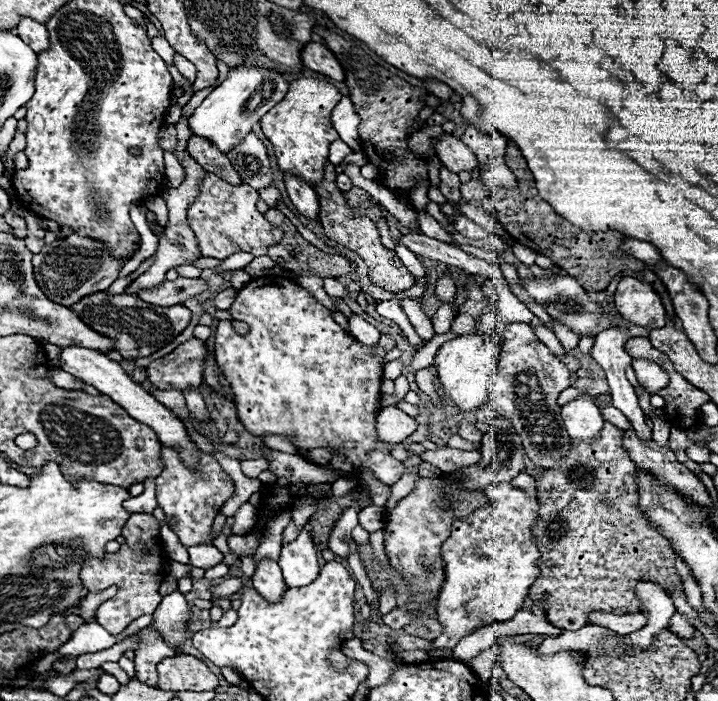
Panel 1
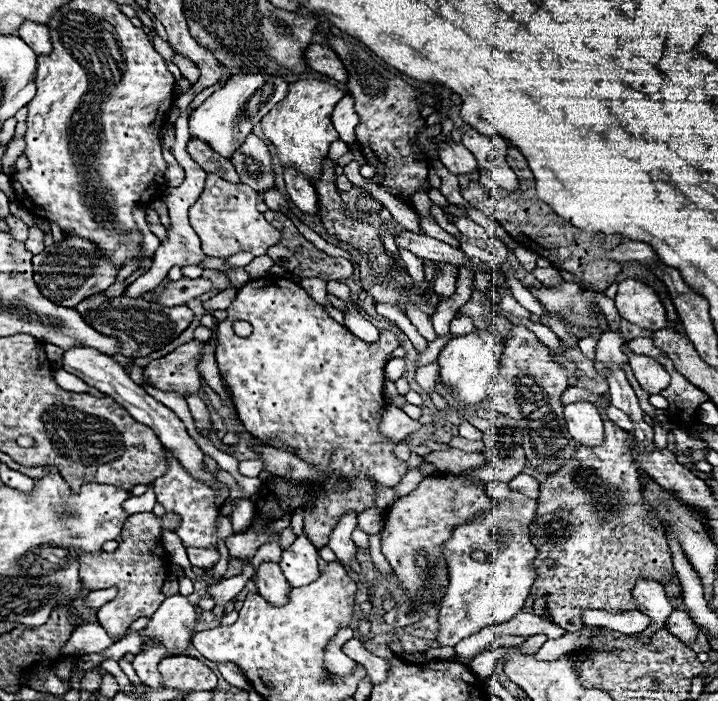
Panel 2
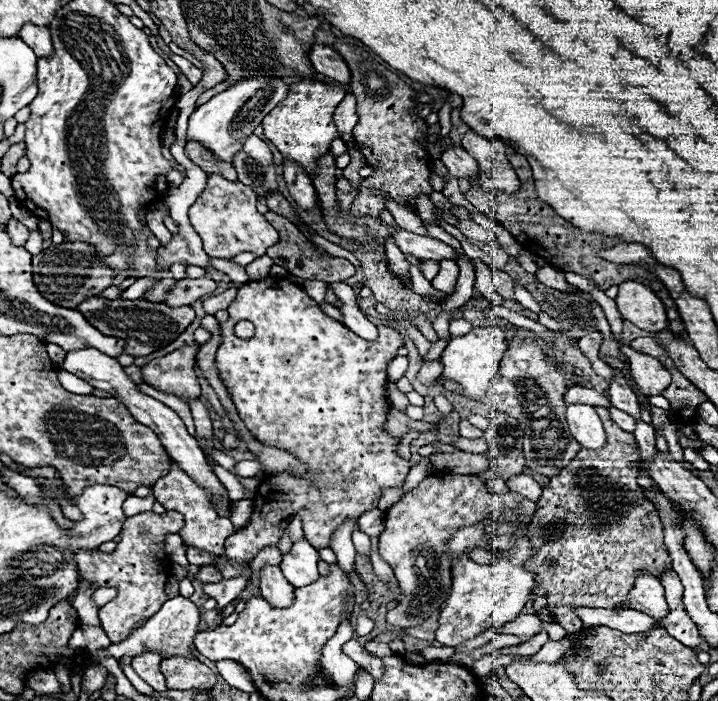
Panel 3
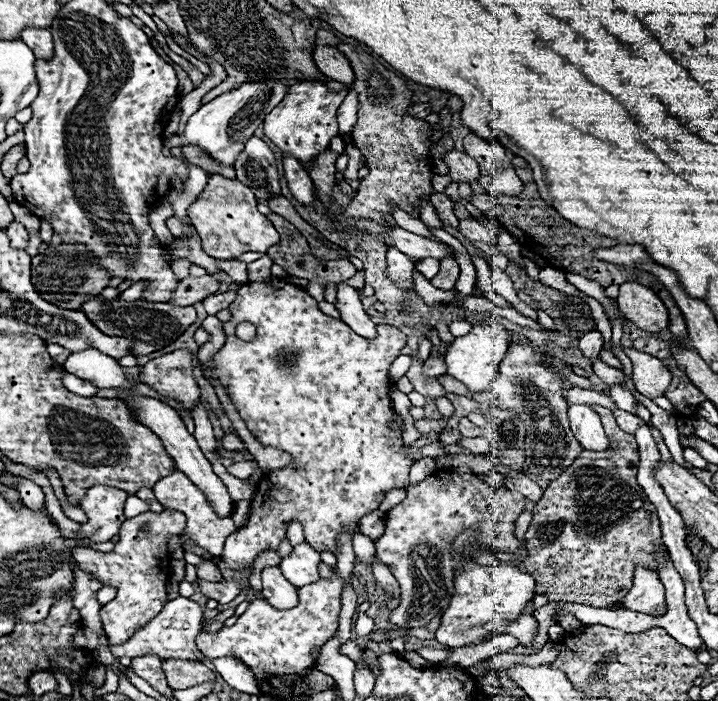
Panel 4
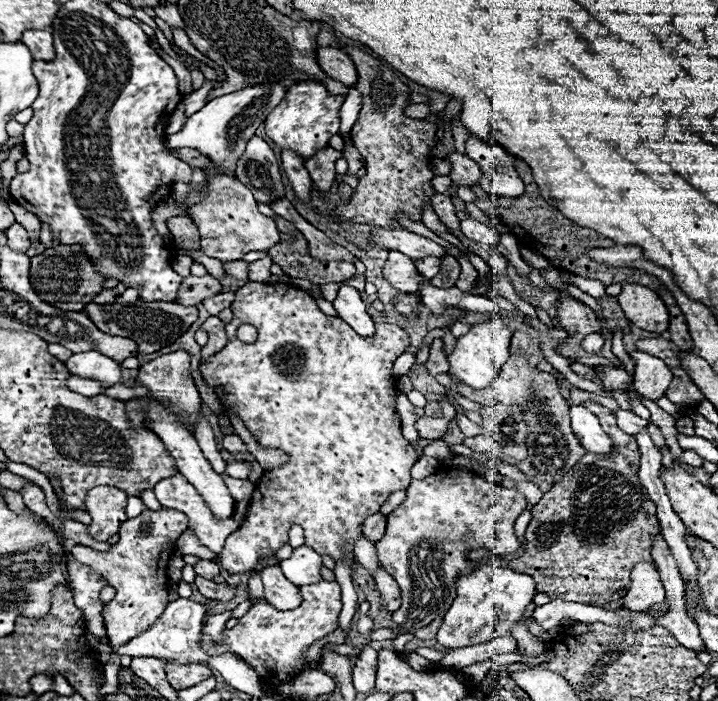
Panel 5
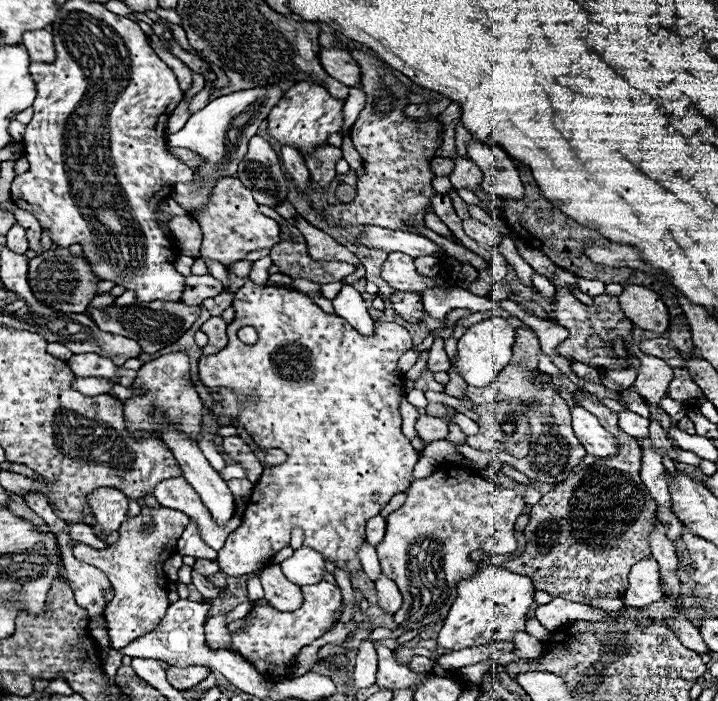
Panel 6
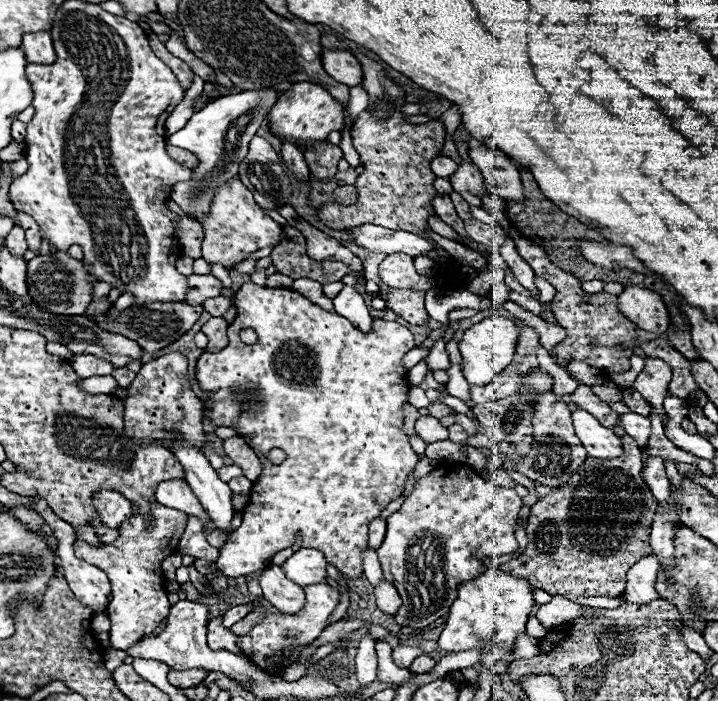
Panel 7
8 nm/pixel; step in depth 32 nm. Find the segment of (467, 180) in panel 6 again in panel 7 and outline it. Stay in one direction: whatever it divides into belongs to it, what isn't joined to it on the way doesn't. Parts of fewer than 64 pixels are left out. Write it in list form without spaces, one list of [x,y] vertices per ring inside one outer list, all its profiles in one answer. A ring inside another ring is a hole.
[[[458,162],[458,170],[450,176],[456,192],[472,192],[476,196],[486,194],[482,172],[472,162]]]

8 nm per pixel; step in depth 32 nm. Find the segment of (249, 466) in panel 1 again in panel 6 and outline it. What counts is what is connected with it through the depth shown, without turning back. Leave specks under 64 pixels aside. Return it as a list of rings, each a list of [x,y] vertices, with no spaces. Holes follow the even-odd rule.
[[[230,464],[230,466],[226,466],[222,472],[222,478],[224,480],[228,480],[228,478],[246,478],[246,470],[244,470],[244,466],[242,464]]]

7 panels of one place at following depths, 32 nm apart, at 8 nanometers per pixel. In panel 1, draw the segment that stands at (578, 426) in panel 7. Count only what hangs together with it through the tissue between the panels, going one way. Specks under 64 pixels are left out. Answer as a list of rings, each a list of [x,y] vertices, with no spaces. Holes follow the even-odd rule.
[[[582,394],[576,400],[564,404],[560,408],[560,416],[564,420],[564,428],[570,434],[570,438],[594,438],[600,434],[600,428],[604,424],[600,408],[592,400],[592,396]]]

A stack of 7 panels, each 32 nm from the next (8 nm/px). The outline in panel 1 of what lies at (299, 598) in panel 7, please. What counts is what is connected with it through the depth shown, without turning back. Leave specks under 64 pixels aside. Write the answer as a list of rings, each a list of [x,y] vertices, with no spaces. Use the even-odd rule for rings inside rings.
[[[264,558],[258,562],[252,574],[252,586],[264,596],[266,600],[280,600],[280,592],[286,592],[286,584],[280,576],[280,566],[276,560]]]

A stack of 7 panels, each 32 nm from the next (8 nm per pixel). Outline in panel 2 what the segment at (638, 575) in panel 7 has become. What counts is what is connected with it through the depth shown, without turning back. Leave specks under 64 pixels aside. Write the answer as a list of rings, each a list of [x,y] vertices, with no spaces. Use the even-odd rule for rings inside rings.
[[[638,580],[634,592],[634,600],[640,604],[640,612],[644,612],[646,616],[650,616],[650,626],[640,632],[634,634],[632,638],[636,642],[648,644],[648,640],[662,628],[666,628],[666,620],[672,614],[672,604],[668,600],[668,596],[664,594],[664,586],[656,584],[656,580]]]

